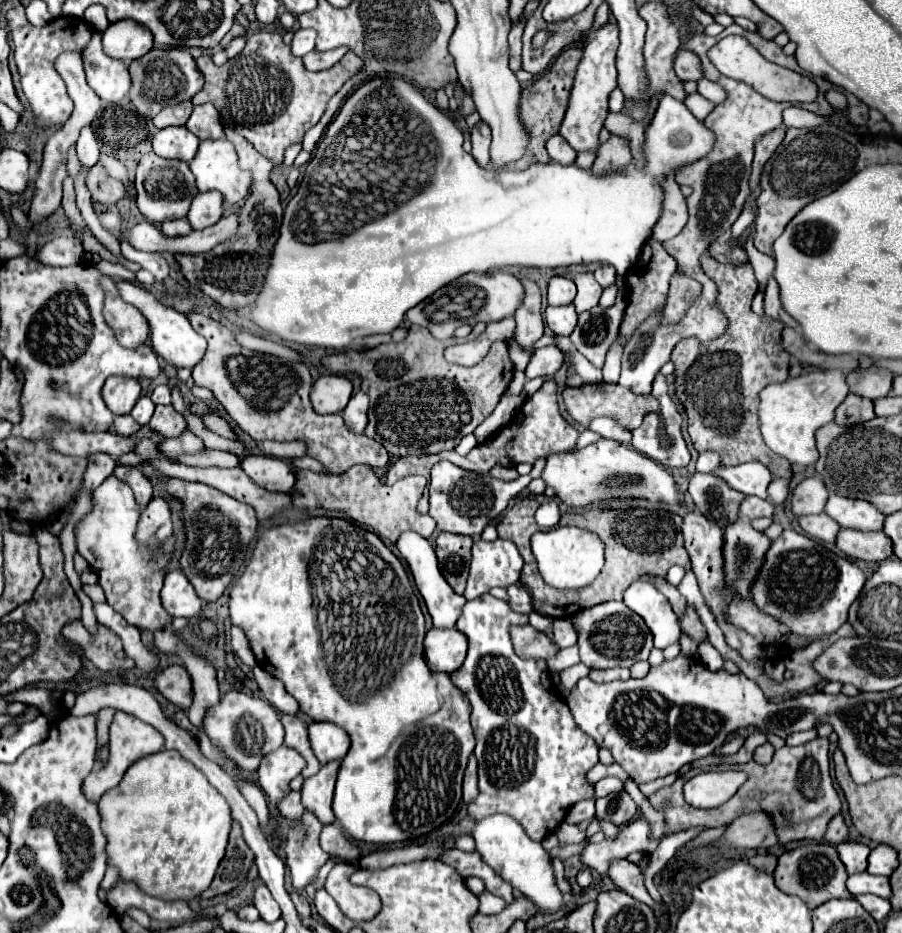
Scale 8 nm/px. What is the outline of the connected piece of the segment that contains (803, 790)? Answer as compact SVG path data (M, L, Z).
M814 738L802 746L790 748L784 746L778 752L774 752L770 764L758 764L754 760L746 764L738 764L738 770L744 770L748 774L748 780L744 786L726 802L724 806L718 806L714 810L698 810L684 802L682 786L700 772L707 771L708 767L692 768L685 775L680 776L672 786L664 786L652 796L648 796L652 808L662 810L662 800L670 798L670 808L666 810L666 830L664 836L684 832L690 828L718 828L728 826L732 820L736 820L742 814L748 812L766 812L770 820L774 822L776 836L780 844L788 844L794 840L822 840L826 824L832 816L840 812L840 798L832 786L830 778L830 758L828 758L828 738Z

